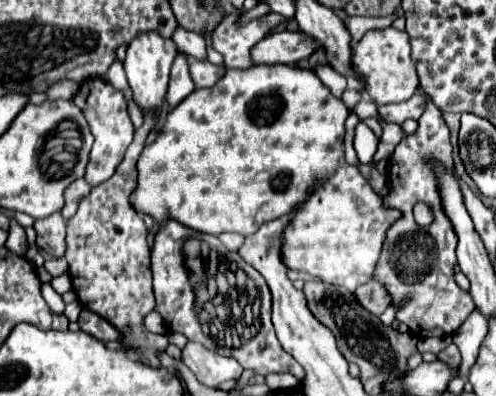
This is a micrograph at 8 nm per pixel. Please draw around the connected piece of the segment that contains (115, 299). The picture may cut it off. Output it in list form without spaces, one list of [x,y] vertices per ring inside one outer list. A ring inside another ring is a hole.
[[[146,113],[144,115],[144,125],[140,129],[136,129],[134,141],[128,147],[124,161],[118,165],[116,173],[106,179],[106,183],[100,183],[96,187],[92,187],[90,195],[86,195],[86,199],[82,199],[82,203],[78,205],[76,215],[68,221],[68,237],[66,237],[66,261],[70,267],[70,279],[72,279],[72,287],[74,293],[78,295],[82,307],[98,313],[100,317],[104,317],[106,321],[110,321],[114,327],[118,327],[118,331],[122,331],[124,335],[124,343],[132,349],[136,349],[136,359],[152,365],[152,367],[160,367],[158,359],[156,359],[156,351],[166,349],[168,345],[168,337],[166,335],[154,335],[148,333],[142,325],[142,319],[154,309],[154,293],[152,293],[152,271],[150,271],[150,247],[148,247],[148,231],[144,225],[142,215],[138,215],[138,211],[134,211],[134,205],[130,203],[130,195],[134,193],[136,187],[136,161],[144,149],[144,139],[148,137],[148,133],[152,131],[152,127],[156,125],[154,115]]]

